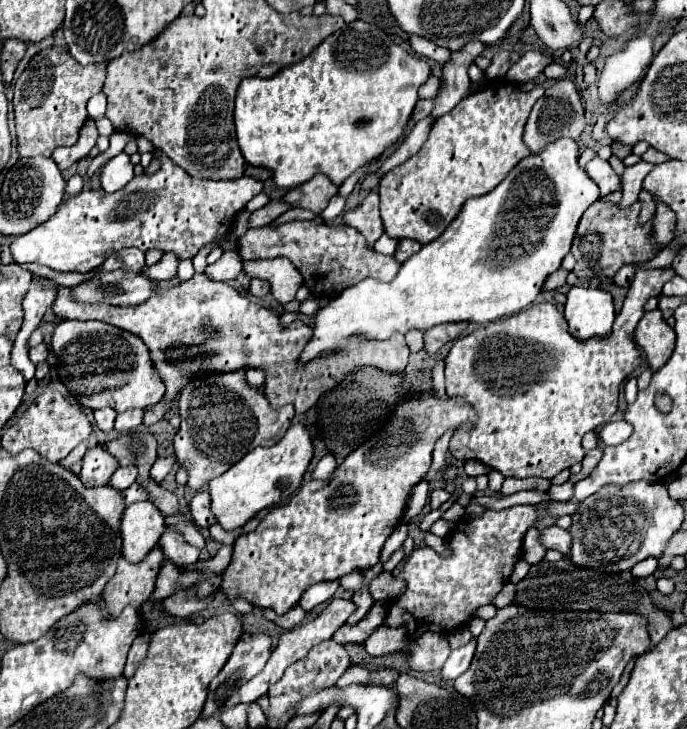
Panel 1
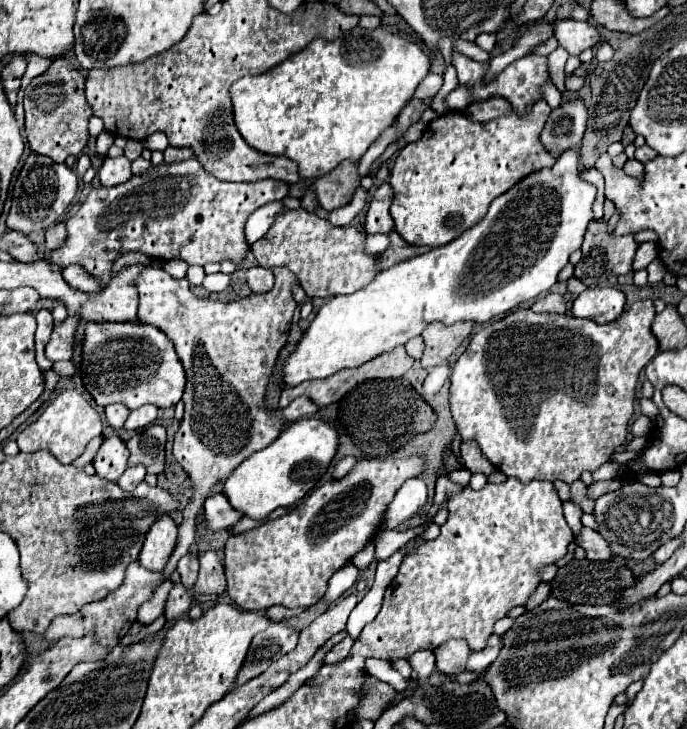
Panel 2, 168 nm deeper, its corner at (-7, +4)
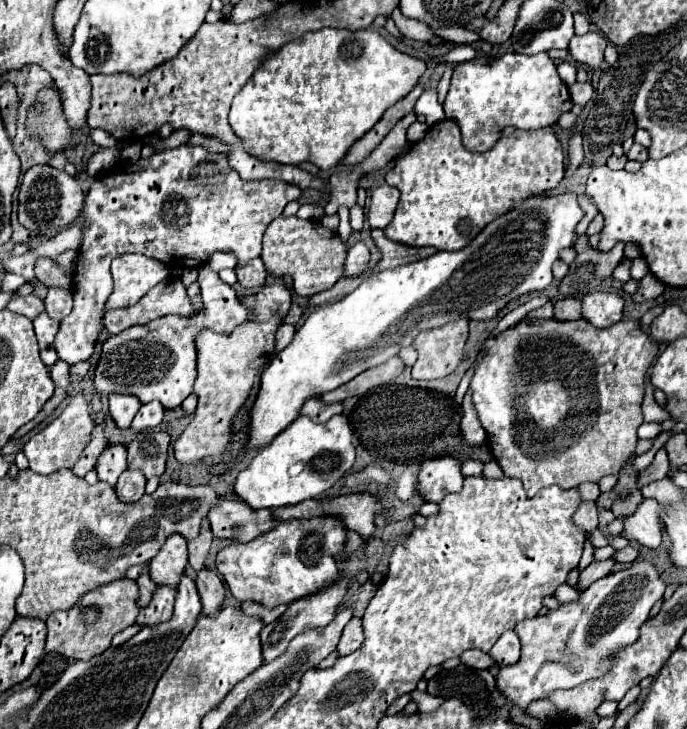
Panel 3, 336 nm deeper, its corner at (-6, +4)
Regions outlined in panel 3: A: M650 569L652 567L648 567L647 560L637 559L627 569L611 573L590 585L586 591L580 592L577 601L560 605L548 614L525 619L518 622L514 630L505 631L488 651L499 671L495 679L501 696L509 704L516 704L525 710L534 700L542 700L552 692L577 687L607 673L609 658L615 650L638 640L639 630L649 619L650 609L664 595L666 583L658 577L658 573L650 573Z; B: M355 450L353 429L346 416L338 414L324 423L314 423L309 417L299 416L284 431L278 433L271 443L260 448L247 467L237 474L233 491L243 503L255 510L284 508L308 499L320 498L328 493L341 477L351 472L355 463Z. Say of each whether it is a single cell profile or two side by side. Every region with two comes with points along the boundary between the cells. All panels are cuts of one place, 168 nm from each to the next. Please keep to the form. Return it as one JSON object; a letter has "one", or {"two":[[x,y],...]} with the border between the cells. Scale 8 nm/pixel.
{"A":{"two":[[513,630],[520,641],[520,657],[515,663],[498,669]]},"B":"one"}

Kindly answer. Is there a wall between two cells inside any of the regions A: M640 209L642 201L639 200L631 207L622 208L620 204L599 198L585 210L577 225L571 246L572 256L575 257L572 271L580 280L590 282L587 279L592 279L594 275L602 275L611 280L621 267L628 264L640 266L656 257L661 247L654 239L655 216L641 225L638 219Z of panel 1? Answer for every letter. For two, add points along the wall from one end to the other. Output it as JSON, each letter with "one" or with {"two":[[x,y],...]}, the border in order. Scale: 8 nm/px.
{"A":"one"}

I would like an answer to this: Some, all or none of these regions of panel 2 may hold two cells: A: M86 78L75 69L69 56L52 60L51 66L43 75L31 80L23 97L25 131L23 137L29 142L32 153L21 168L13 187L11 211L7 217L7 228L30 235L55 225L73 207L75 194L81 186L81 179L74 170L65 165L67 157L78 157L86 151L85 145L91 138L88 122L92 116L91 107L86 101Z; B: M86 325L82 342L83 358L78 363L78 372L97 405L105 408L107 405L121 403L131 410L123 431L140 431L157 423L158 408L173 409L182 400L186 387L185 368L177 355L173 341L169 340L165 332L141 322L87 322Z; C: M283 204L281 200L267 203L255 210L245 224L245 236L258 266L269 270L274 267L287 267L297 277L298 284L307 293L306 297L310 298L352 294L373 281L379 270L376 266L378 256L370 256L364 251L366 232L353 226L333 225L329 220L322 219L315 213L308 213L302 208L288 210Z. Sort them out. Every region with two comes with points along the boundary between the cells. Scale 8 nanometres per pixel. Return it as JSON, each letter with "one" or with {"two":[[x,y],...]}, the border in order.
{"A":{"two":[[32,152],[45,154],[56,162],[64,163]]},"B":{"two":[[158,407],[152,403],[145,403],[131,410]]},"C":{"two":[[287,210],[285,209],[271,223],[263,236],[249,245]]}}

